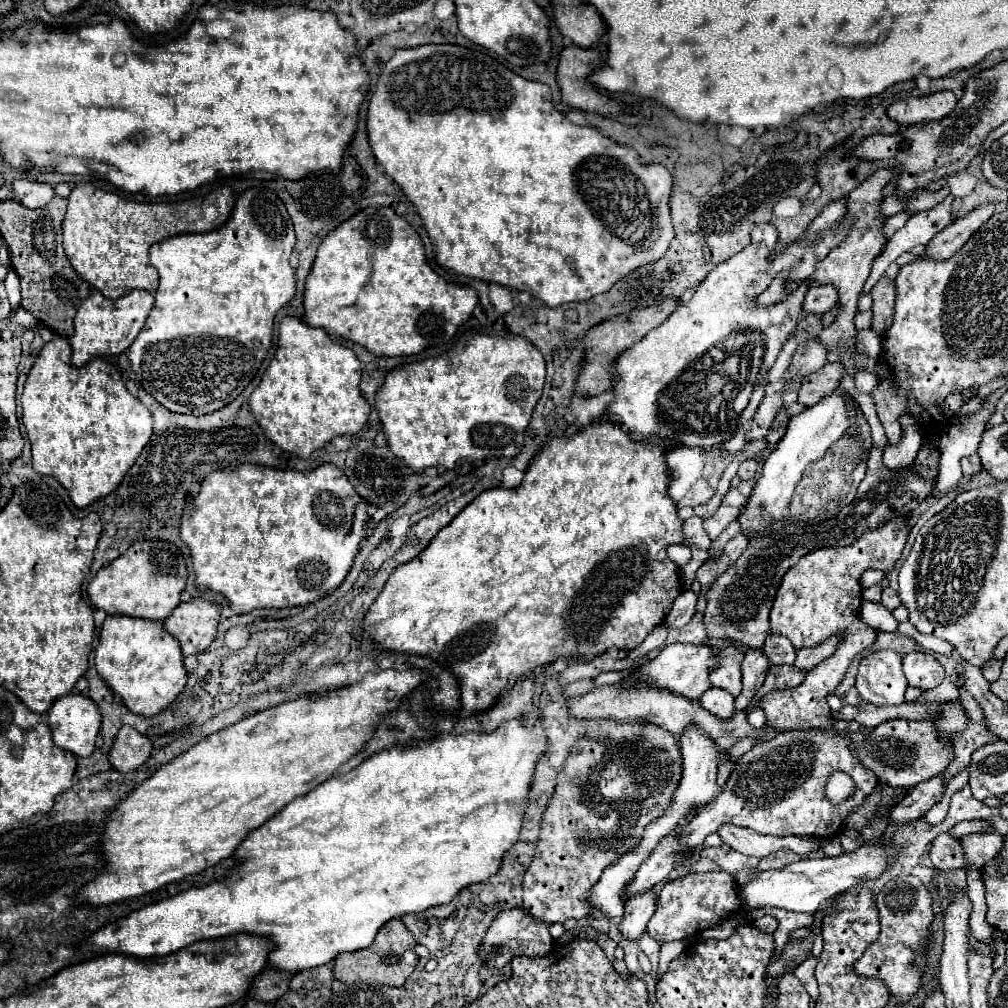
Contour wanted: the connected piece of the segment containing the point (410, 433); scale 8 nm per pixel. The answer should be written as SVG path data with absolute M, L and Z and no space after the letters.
M474 329L466 333L457 345L423 362L413 362L391 370L383 388L377 392L375 406L381 416L393 454L413 470L441 466L446 470L456 468L461 460L487 460L513 458L519 454L525 430L531 422L533 408L541 398L545 384L545 360L541 352L523 336L511 332L485 332Z

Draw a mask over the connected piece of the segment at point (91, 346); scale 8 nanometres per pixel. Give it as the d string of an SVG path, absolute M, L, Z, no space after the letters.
M93 290L89 298L79 306L75 318L73 318L73 336L69 338L69 344L73 348L71 352L71 364L81 366L89 362L95 356L113 356L113 354L123 354L137 334L141 332L151 308L153 308L153 294L145 290L133 290L117 300L105 298L101 292Z

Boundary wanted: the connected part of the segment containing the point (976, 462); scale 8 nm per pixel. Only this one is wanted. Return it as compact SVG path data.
M978 454L962 458L962 469L964 476L975 476L983 469Z

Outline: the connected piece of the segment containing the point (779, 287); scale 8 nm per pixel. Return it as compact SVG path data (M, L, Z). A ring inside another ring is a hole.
M779 274L773 280L773 284L759 296L759 302L761 304L775 304L775 302L783 300L785 298L785 286L783 286L783 282L785 282L785 274Z

